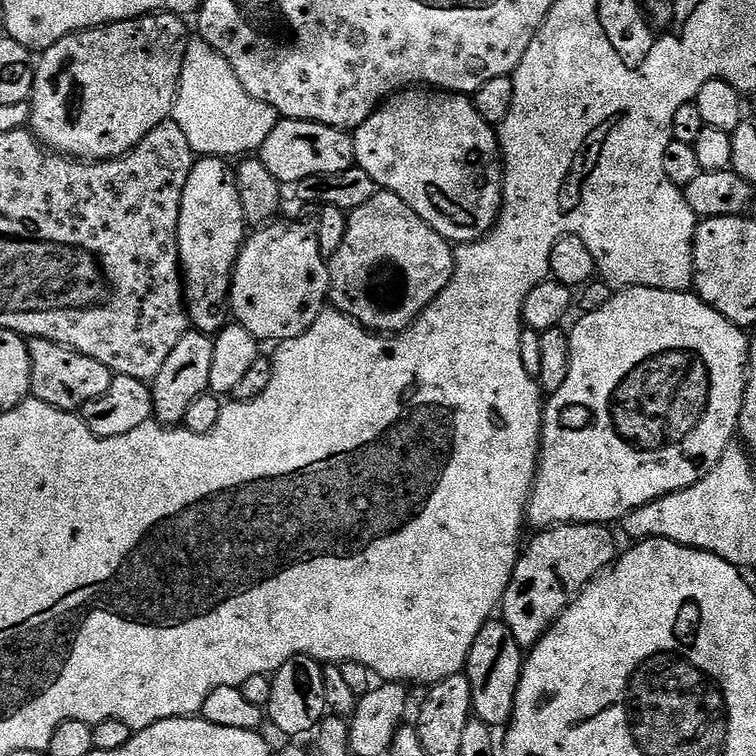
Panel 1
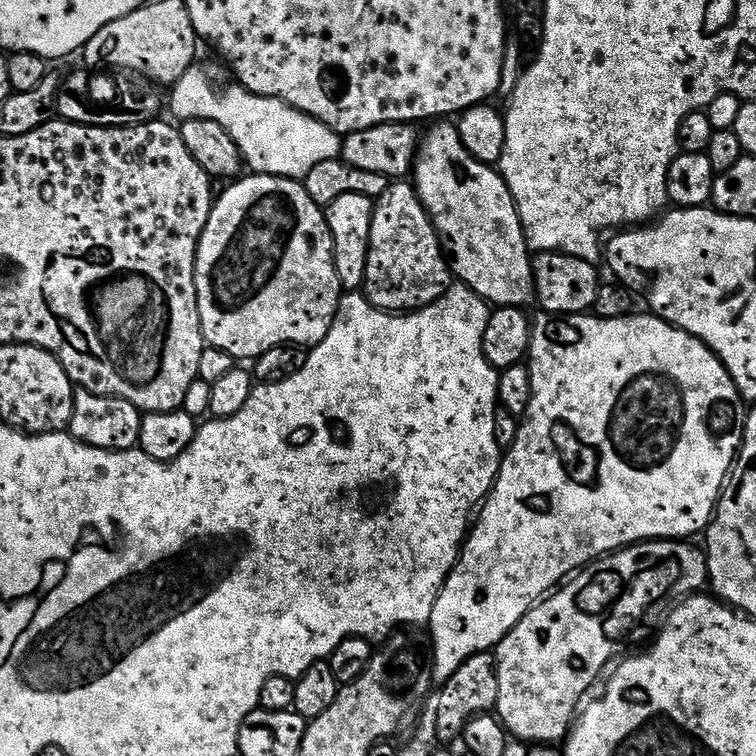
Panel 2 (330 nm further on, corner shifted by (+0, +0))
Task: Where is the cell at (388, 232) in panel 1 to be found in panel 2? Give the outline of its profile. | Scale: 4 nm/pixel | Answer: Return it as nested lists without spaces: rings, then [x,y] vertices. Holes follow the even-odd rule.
[[[392,182],[380,196],[375,197],[374,203],[376,209],[372,215],[372,225],[370,226],[370,250],[368,251],[368,261],[366,262],[366,274],[364,275],[363,295],[367,296],[369,302],[375,308],[381,308],[383,312],[393,314],[403,314],[406,312],[415,312],[417,308],[425,308],[427,304],[435,304],[438,298],[444,296],[445,290],[450,287],[450,265],[448,257],[443,248],[440,246],[440,235],[436,232],[436,227],[432,225],[432,220],[428,216],[428,211],[422,206],[418,198],[415,187],[408,182]]]

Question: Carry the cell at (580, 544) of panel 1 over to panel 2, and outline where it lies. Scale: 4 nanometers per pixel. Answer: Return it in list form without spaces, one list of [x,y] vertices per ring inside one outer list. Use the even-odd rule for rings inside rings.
[[[646,540],[638,544],[629,544],[619,552],[601,557],[577,571],[567,583],[557,587],[551,595],[535,604],[524,615],[522,622],[518,622],[518,626],[514,626],[510,634],[506,634],[503,642],[494,649],[498,670],[498,702],[494,712],[509,737],[516,739],[517,736],[518,739],[525,740],[525,745],[528,746],[556,746],[567,737],[581,707],[580,699],[591,690],[592,683],[600,676],[600,671],[607,669],[617,659],[612,652],[610,652],[610,658],[606,658],[604,636],[600,632],[600,626],[596,624],[596,618],[590,618],[590,612],[600,610],[598,606],[602,604],[602,598],[596,592],[598,584],[606,578],[614,580],[612,564],[614,564],[614,570],[616,568],[626,570],[626,568],[632,568],[632,562],[634,562],[636,564],[634,568],[644,570],[646,566],[652,566],[652,564],[662,566],[672,562],[674,568],[678,568],[678,576],[680,576],[678,592],[682,594],[682,590],[686,590],[686,598],[699,593],[703,589],[700,587],[708,584],[708,558],[701,549],[699,552],[688,544],[691,543],[684,540]]]

